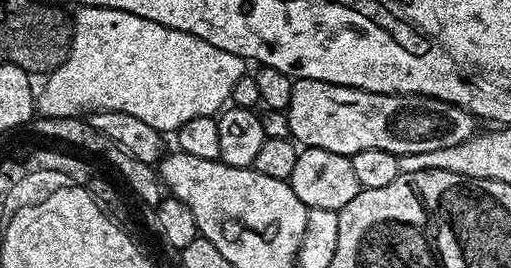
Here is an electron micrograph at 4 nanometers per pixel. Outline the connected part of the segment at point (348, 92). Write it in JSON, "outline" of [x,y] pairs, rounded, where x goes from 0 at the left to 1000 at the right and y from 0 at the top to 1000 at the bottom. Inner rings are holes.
{"outline":[[[620,295],[577,302],[573,358],[566,369],[566,399],[558,418],[569,511],[587,545],[652,563],[677,586],[699,563],[724,556],[761,563],[775,578],[863,563],[863,549],[894,549],[894,534],[910,534],[933,493],[933,440],[928,429],[853,362],[826,362],[806,347],[724,347],[712,332],[654,317]]]}

